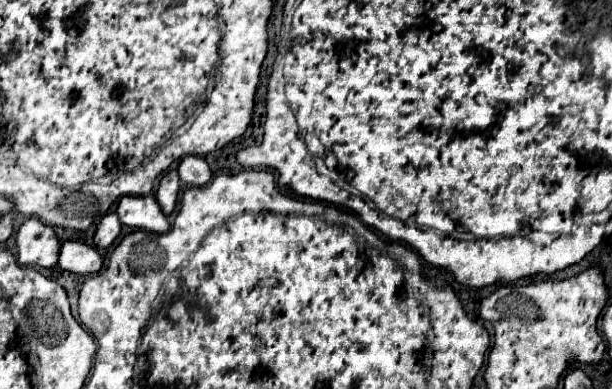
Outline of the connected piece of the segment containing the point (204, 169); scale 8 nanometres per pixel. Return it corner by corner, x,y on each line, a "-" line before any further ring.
185,156
177,166
177,174
183,186
205,186
213,176
207,162
199,156

